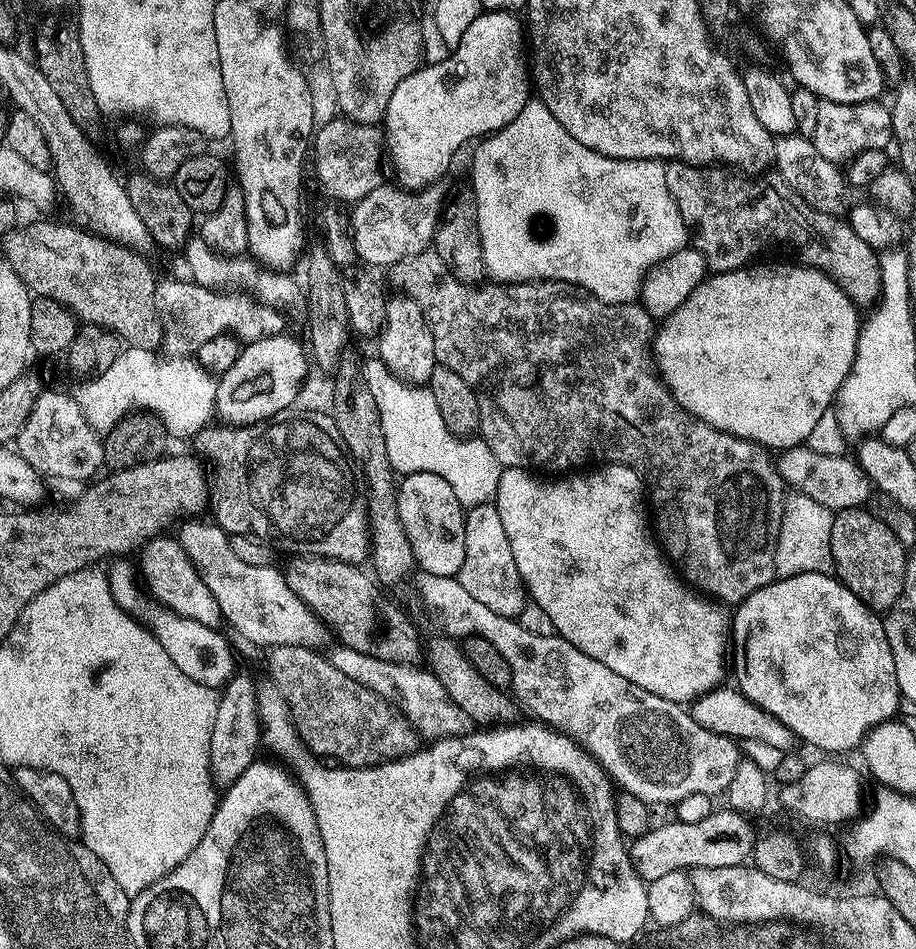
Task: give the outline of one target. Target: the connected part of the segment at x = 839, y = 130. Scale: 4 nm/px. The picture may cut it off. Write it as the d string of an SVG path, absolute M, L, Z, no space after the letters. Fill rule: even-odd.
M821 100L818 123L814 125L814 134L810 138L818 154L840 166L871 148L887 149L893 143L892 114L887 103L880 103L867 100L861 104L843 104Z

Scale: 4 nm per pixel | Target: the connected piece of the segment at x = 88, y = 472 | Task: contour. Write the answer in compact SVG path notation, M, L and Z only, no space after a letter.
M41 391L34 410L30 410L30 418L26 418L26 426L14 438L14 448L45 478L88 482L105 467L101 433L88 425L78 402L69 393L67 396L64 392Z

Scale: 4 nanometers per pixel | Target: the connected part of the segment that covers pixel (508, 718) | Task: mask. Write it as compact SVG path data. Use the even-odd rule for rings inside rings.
M440 634L435 638L437 640L426 648L427 667L438 678L438 682L442 682L448 697L458 706L462 706L462 710L466 710L473 725L507 726L521 719L521 705L505 689L490 686L490 682L486 682L486 678L482 678L482 674L478 674L478 670L470 666L463 647L453 637Z

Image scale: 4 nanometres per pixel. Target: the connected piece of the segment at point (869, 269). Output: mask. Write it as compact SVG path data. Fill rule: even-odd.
M685 160L665 163L664 169L666 186L689 230L691 247L697 248L704 255L704 261L713 273L729 272L751 265L759 257L756 256L759 252L764 252L775 244L785 244L796 255L793 257L805 268L816 268L828 275L852 299L857 309L871 309L879 301L882 274L880 256L876 249L866 246L866 242L862 242L862 238L854 234L847 219L811 208L797 192L793 192L785 180L780 179L779 175L764 174L759 178L753 178L724 166L687 164Z

